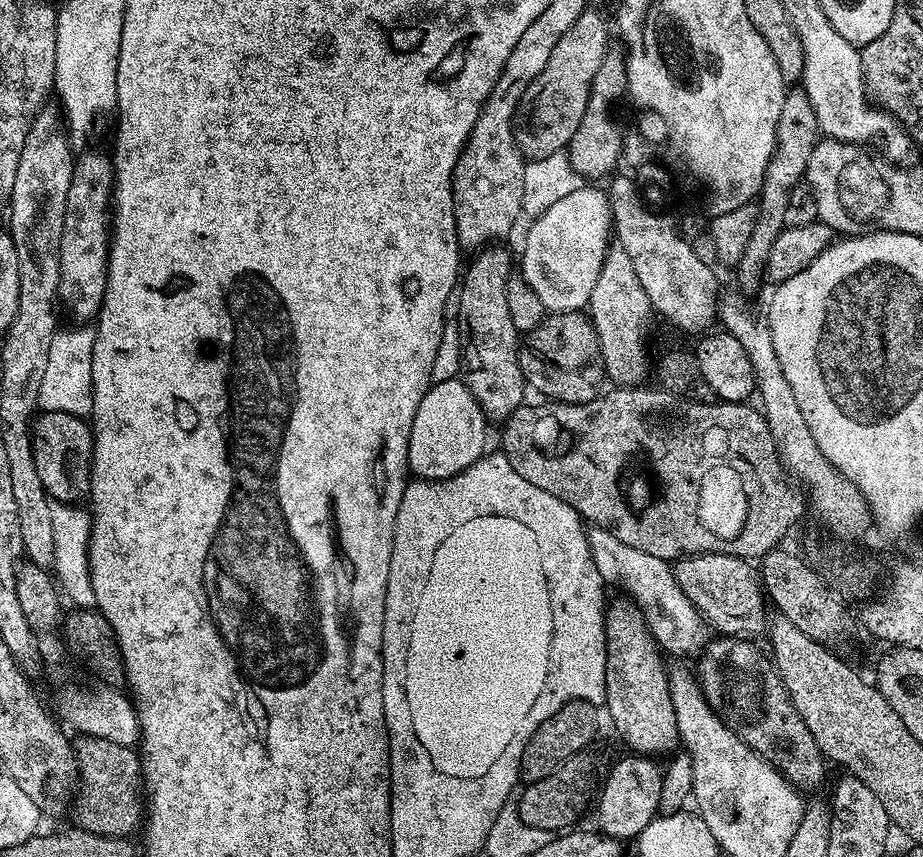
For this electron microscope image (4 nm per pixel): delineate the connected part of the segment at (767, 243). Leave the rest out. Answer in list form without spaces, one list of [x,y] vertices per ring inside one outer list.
[[[803,90],[789,91],[782,102],[782,118],[778,118],[776,150],[766,166],[764,179],[759,181],[758,184],[760,200],[758,199],[756,221],[754,222],[754,230],[750,233],[750,242],[742,253],[742,258],[758,260],[758,258],[770,254],[778,234],[785,229],[784,215],[788,207],[794,203],[792,191],[795,190],[796,183],[799,180],[801,183],[805,179],[810,154],[815,150],[821,139],[822,133],[818,118],[815,117],[814,106],[811,105],[810,98]]]

